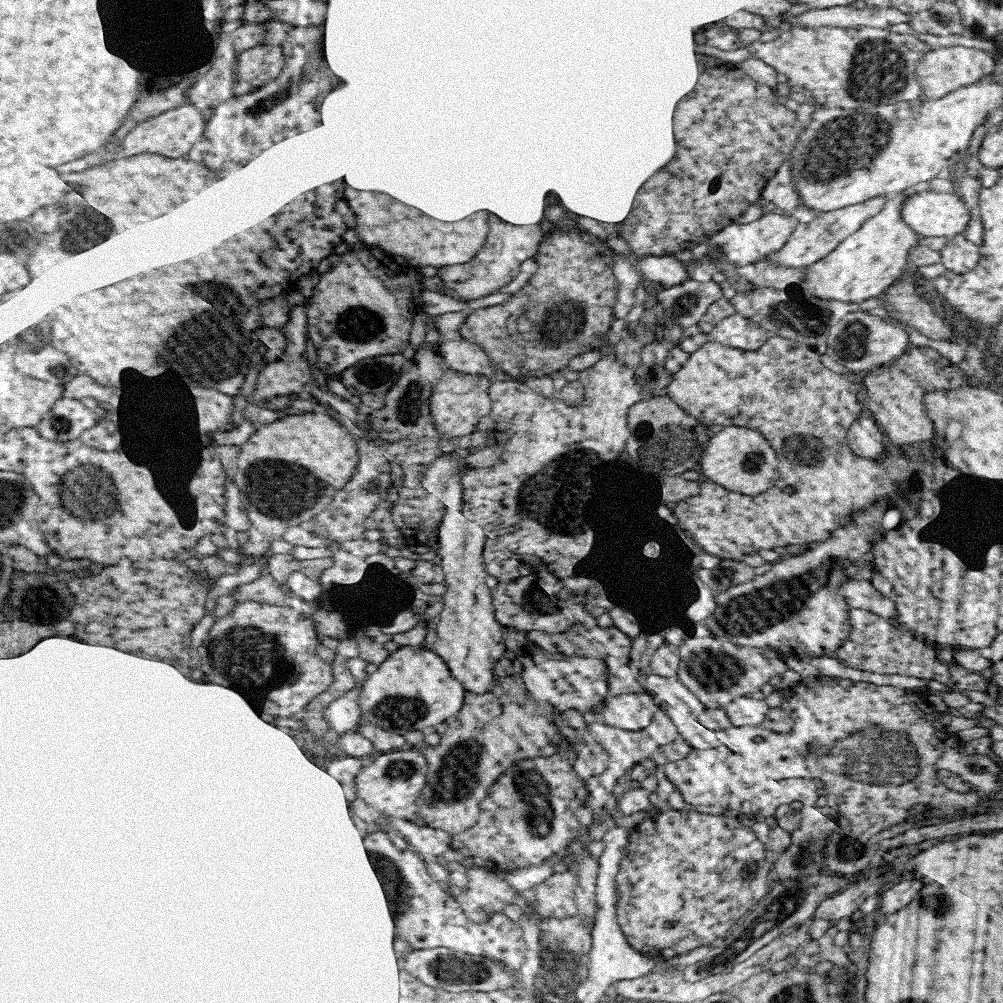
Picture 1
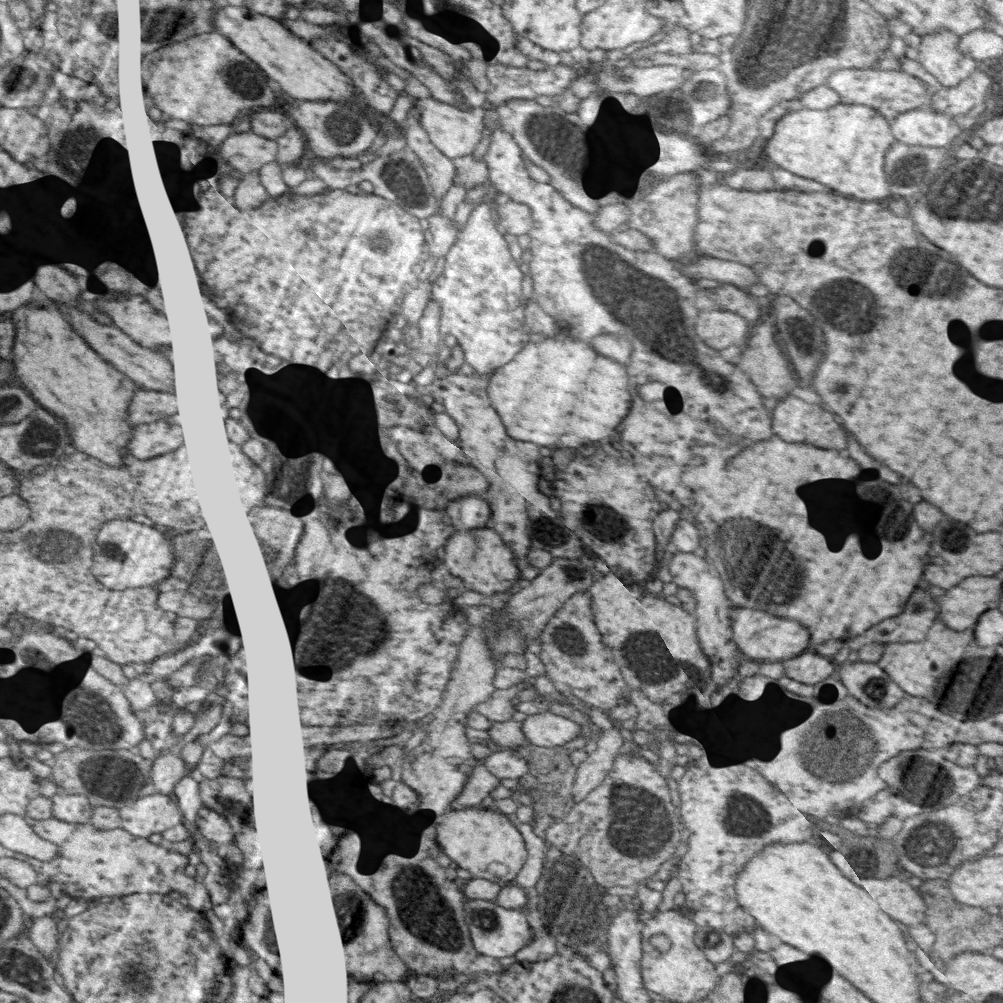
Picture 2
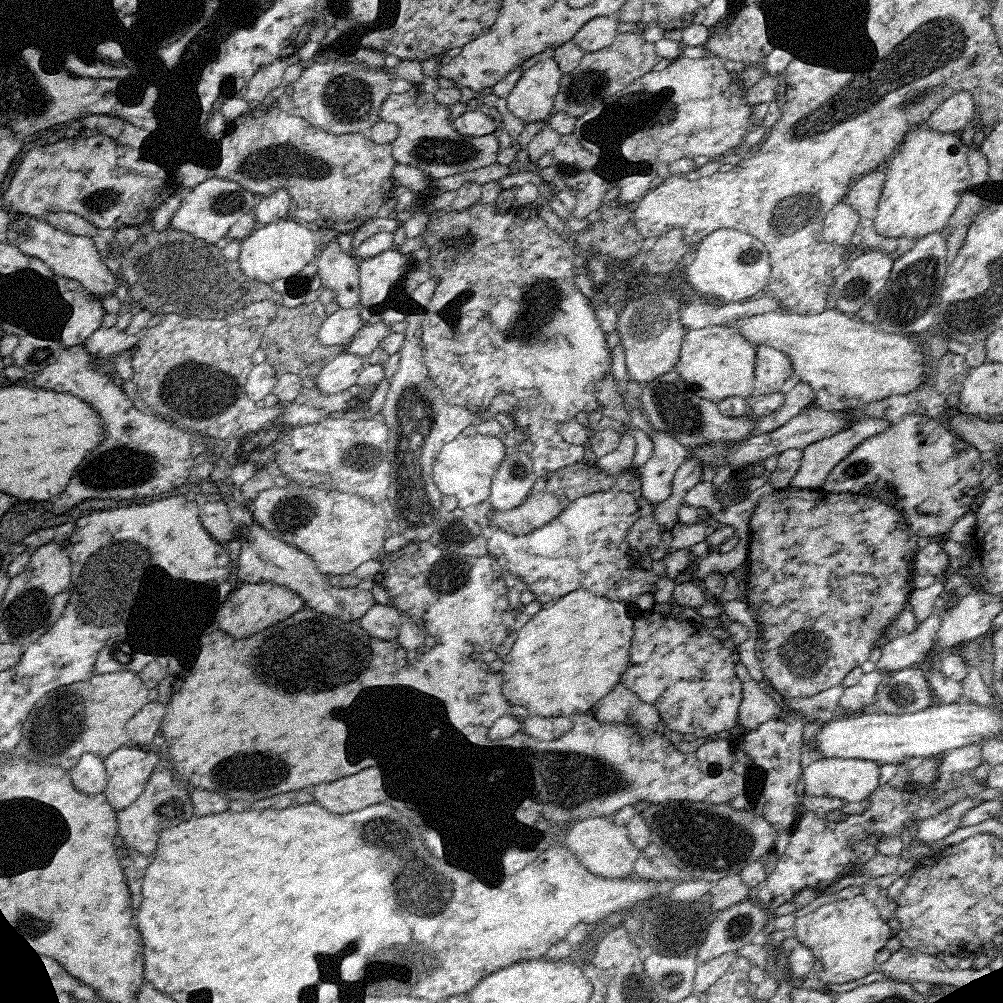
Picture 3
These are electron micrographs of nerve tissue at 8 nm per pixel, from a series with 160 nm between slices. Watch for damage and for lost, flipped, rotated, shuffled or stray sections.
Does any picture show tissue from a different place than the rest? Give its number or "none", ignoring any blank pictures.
none

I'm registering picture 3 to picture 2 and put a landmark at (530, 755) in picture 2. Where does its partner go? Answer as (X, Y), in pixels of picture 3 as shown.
(320, 353)

